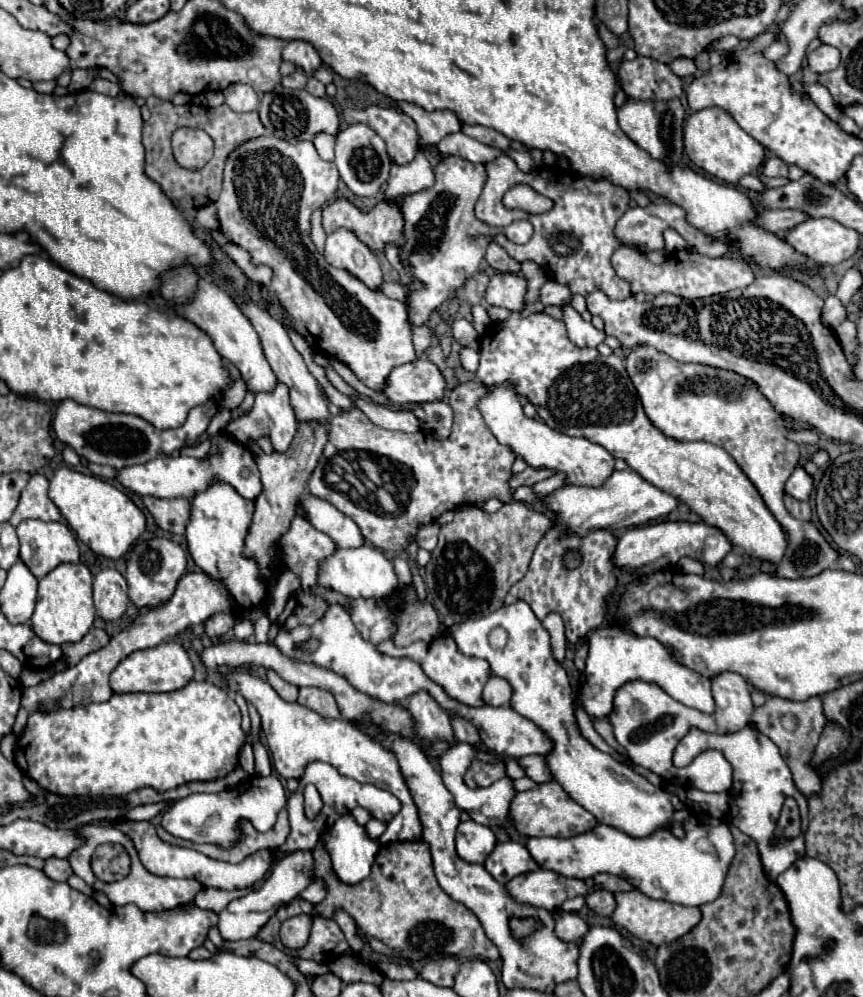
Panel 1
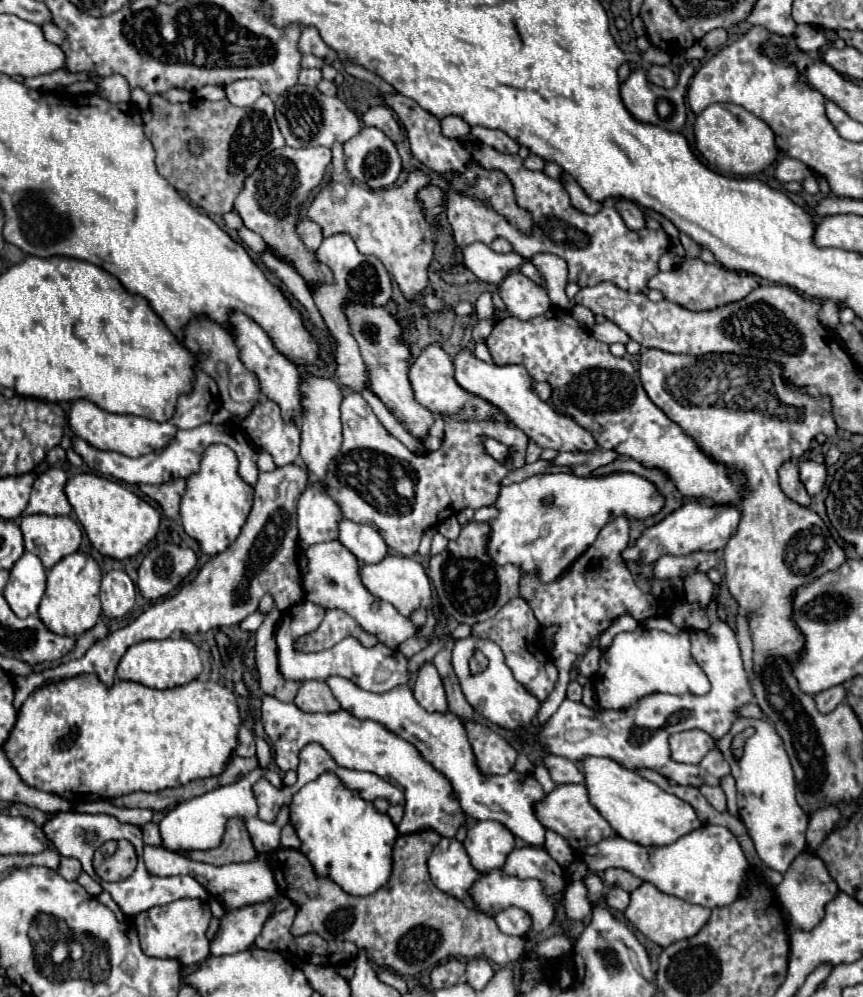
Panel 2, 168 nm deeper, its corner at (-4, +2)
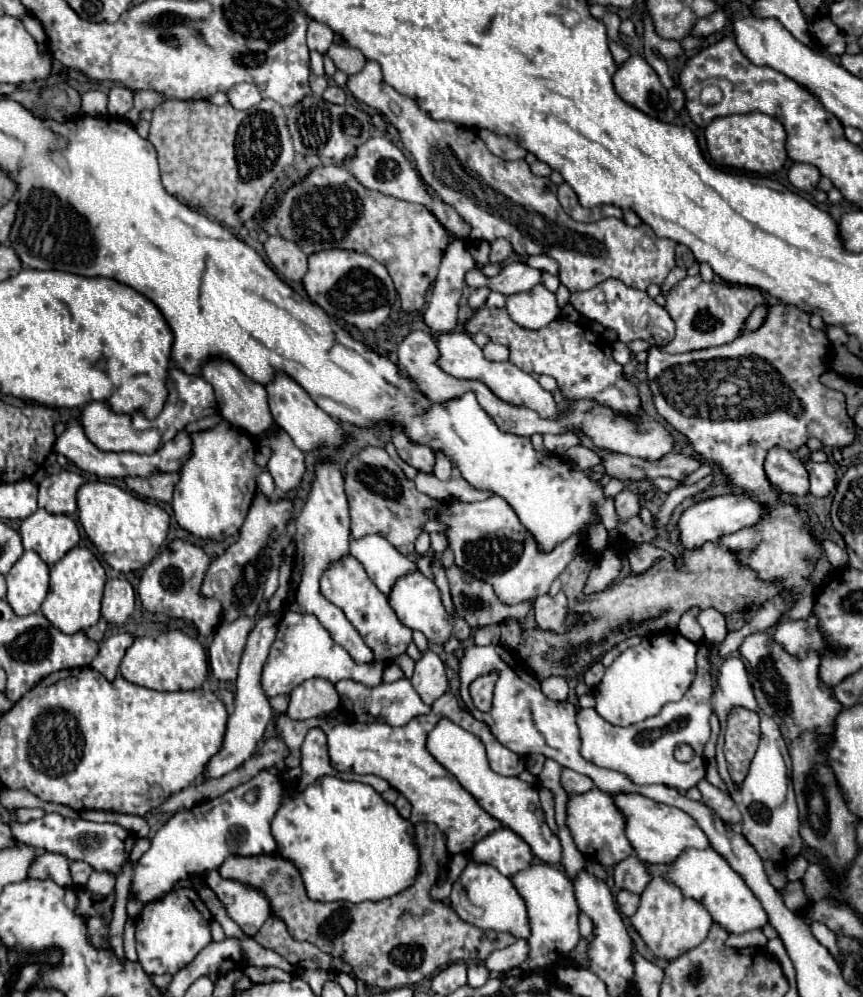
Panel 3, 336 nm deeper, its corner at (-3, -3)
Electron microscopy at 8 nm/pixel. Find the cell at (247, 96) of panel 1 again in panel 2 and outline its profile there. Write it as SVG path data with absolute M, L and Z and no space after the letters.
M240 79L240 81L234 81L234 83L226 85L224 91L226 91L228 101L232 105L238 105L238 107L248 107L248 105L252 105L262 95L260 83L256 79Z

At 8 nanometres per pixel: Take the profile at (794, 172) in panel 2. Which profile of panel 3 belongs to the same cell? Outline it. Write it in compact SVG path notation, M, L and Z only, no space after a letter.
M793 164L789 170L789 182L805 192L813 192L817 182L821 178L821 172L813 164Z

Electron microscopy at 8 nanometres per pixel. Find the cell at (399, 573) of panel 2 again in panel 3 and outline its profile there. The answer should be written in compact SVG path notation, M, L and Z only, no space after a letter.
M419 570L415 574L407 574L407 578L399 578L399 582L395 582L395 590L391 590L391 594L389 594L389 602L391 602L391 608L395 610L399 622L411 630L423 632L431 644L443 646L451 638L467 640L471 636L471 626L463 618L449 614L445 610L439 588L435 586L433 580L425 578Z

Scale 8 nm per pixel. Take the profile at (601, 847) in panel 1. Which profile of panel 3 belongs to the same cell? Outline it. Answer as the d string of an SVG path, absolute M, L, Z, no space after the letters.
M685 850L671 866L657 866L663 872L663 878L677 884L687 898L699 900L713 920L727 930L729 934L743 934L749 930L761 930L767 924L767 914L761 908L759 900L747 890L743 878L727 866L727 862L713 850Z

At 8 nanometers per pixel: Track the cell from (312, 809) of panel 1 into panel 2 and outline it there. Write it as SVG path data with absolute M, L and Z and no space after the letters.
M322 773L316 781L306 783L292 799L290 805L290 823L296 827L296 833L302 841L300 851L310 859L318 875L334 879L350 895L370 895L382 885L386 885L392 871L392 845L398 837L396 825L388 815L378 813L370 801L356 797L350 789L340 787L340 781L334 773Z

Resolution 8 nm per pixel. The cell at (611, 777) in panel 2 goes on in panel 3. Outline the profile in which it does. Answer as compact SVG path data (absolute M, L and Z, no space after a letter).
M619 794L615 798L617 808L627 818L627 840L631 842L635 854L645 864L657 866L657 864L673 864L685 848L707 848L709 838L705 832L697 826L697 822L683 810L667 806L667 804L655 804L655 800L649 800L641 794Z

